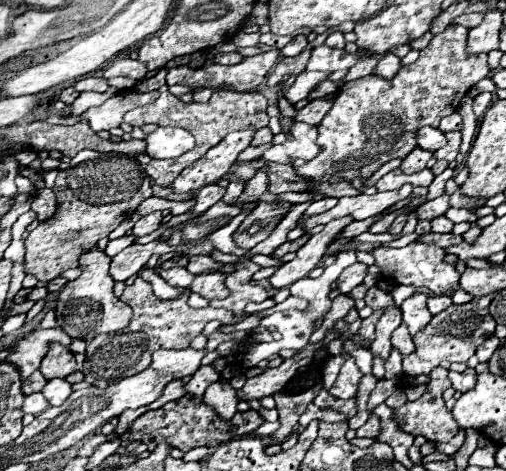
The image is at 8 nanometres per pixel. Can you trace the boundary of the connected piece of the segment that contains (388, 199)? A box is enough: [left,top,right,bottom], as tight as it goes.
[301,183,413,231]

